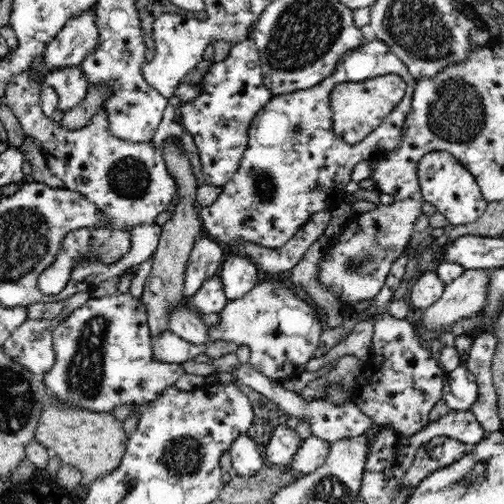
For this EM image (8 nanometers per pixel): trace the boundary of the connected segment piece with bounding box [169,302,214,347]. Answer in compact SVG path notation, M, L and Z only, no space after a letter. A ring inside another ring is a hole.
M180 302L172 311L169 311L169 322L170 331L186 342L204 344L206 347L214 341L209 337L209 328L185 302Z

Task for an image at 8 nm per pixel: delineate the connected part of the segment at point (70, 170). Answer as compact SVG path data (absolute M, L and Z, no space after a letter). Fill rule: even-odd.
M29 72L12 76L3 101L14 111L24 136L32 136L40 145L49 171L64 182L66 189L79 192L94 203L107 218L107 225L91 231L76 229L61 240L61 251L54 262L37 278L38 289L47 296L56 296L66 288L73 266L84 261L113 263L130 250L130 230L140 224L157 224L160 212L171 209L178 194L176 179L170 174L162 146L156 148L152 141L130 142L114 137L108 129L108 117L100 108L92 120L75 130L60 126L41 109L41 90L44 85Z

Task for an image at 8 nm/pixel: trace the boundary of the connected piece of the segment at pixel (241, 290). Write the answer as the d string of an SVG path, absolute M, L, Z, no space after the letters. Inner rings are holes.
M244 254L227 257L218 273L228 301L243 298L260 282L256 264Z

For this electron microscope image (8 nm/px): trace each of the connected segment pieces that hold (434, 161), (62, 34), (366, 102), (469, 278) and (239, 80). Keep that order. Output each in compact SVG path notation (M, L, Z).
M446 151L429 152L422 156L417 167L424 201L432 203L452 226L474 222L482 216L489 202L484 199L474 176L457 161L455 156Z
M95 6L88 8L86 12L74 16L70 20L66 20L66 24L62 26L62 30L51 40L45 51L41 55L45 68L66 68L78 67L79 64L94 52L97 46L99 30L95 15Z
M376 78L364 82L337 84L330 97L333 110L333 129L336 136L348 144L356 144L376 130Z
M468 269L447 284L442 297L423 310L420 327L435 332L482 311L487 304L490 272L492 269Z
M252 38L237 42L229 51L229 54L221 62L213 62L201 80L202 89L200 94L190 102L181 103L179 110L183 127L193 136L200 162L202 164L205 184L223 187L230 182L234 173L238 170L241 158L246 150L249 138L247 132L249 126L265 104L274 97L273 93L266 88L262 79L260 57L256 43Z

